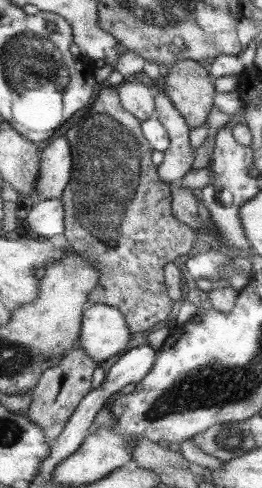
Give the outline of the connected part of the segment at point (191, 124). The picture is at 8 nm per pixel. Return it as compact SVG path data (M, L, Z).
M184 59L176 61L170 71L164 73L165 89L164 94L172 101L174 108L182 115L187 124L186 130L196 128L206 122L206 116L213 108L214 86L210 73L196 61Z

